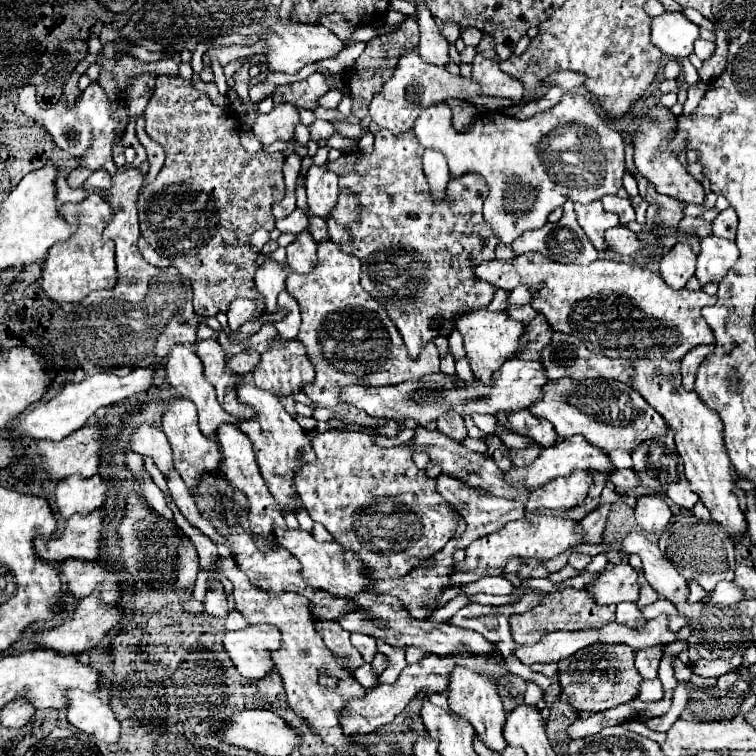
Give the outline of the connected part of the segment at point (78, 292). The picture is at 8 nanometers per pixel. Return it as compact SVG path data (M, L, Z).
M90 194L80 204L62 204L60 214L70 224L78 224L78 232L72 234L66 242L54 244L48 250L42 270L42 290L46 292L46 296L56 304L64 304L64 302L80 302L92 290L112 288L118 278L114 262L114 246L106 244L102 238L102 230L108 224L108 218L112 218L112 206L108 206L108 202L104 202L102 196Z

